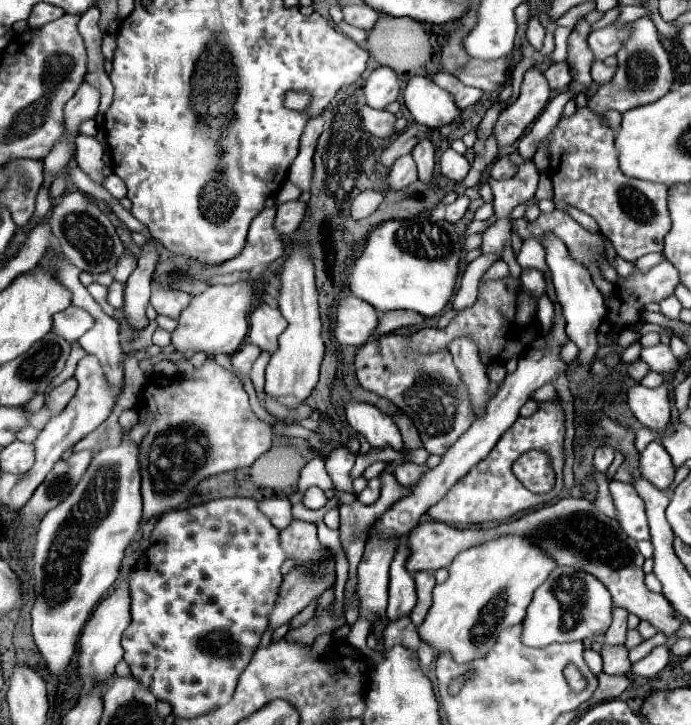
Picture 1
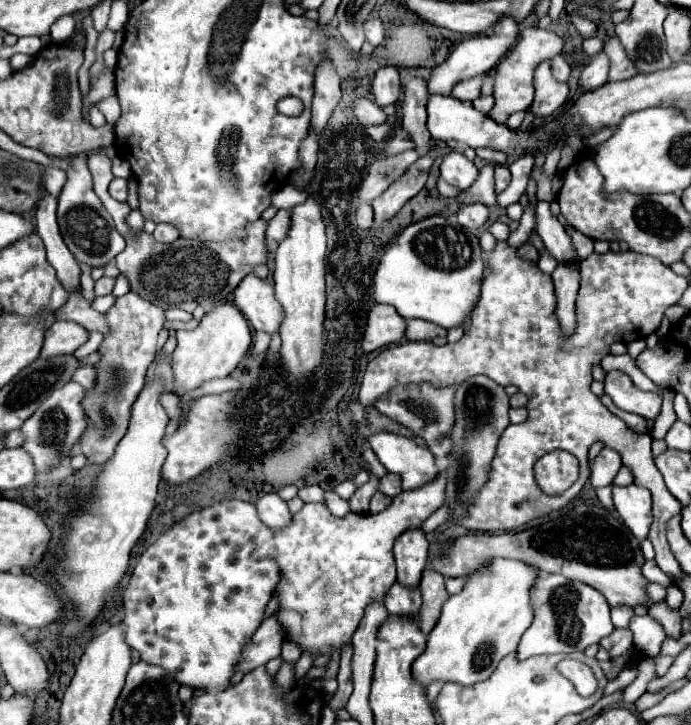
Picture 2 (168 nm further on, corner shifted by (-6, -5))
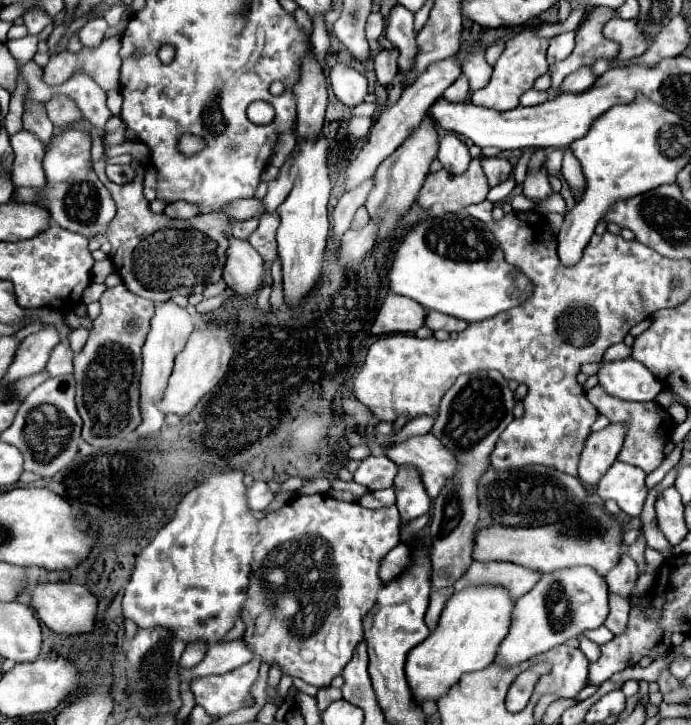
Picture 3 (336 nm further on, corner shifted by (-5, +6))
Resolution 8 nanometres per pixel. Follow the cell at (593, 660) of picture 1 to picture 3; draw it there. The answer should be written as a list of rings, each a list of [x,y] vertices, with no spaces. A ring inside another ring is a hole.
[[[597,627],[593,631],[587,631],[585,637],[595,641],[595,643],[599,643],[599,645],[603,645],[603,643],[607,643],[613,637],[613,633],[609,633],[609,629],[605,629],[605,627]]]

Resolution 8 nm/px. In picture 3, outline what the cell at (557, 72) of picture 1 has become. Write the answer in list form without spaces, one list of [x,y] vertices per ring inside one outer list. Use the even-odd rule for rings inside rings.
[[[561,33],[561,35],[553,37],[551,45],[547,49],[547,61],[549,63],[563,61],[565,57],[569,57],[573,47],[575,47],[575,33]]]

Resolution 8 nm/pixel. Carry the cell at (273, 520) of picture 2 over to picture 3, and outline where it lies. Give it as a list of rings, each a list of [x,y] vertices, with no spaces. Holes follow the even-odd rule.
[[[255,481],[247,489],[247,499],[249,499],[249,507],[253,511],[265,511],[269,507],[269,503],[275,499],[275,493],[269,489],[269,485],[265,481]]]

